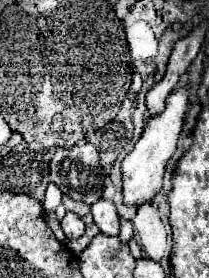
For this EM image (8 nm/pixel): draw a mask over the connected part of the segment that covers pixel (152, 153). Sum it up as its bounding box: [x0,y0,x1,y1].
[122,84,190,206]

